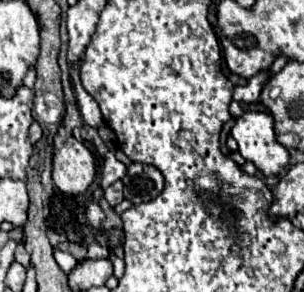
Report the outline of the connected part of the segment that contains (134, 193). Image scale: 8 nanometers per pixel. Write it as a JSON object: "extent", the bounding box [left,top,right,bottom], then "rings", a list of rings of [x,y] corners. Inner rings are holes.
{"extent":[122,163,164,203],"rings":[[[132,163],[122,177],[124,183],[124,197],[132,203],[146,203],[156,199],[164,191],[164,177],[162,173],[152,165]]]}

